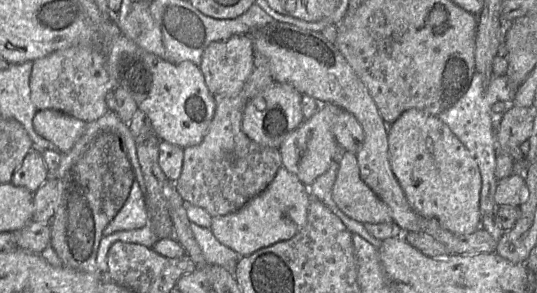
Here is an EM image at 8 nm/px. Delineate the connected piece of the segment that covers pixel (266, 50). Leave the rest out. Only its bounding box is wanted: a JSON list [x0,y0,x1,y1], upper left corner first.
[251,21,498,254]

